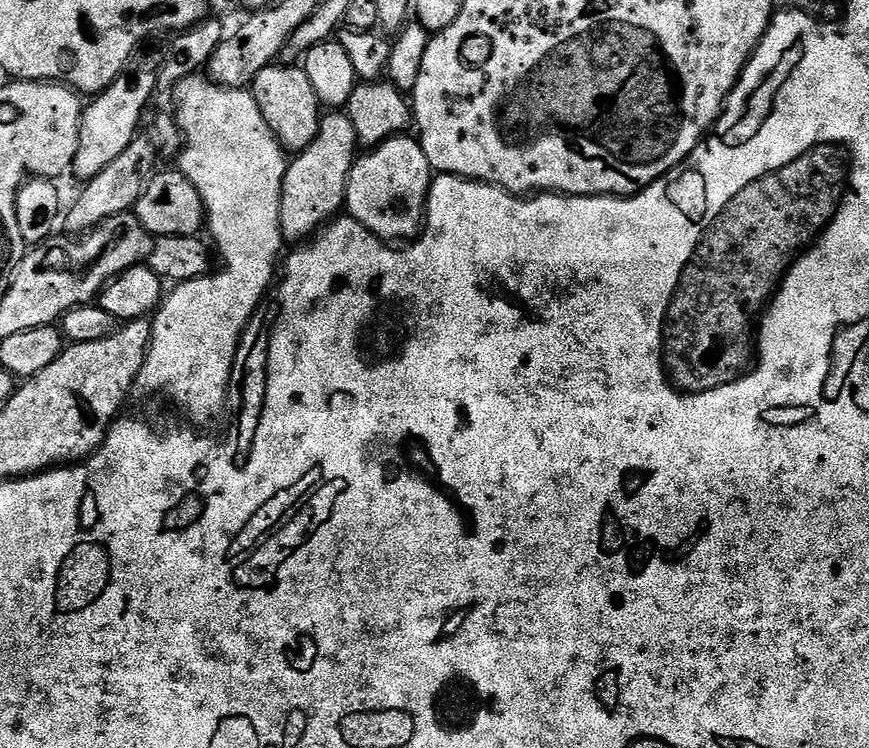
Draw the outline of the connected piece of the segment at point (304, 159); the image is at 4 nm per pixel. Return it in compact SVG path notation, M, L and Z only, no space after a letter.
M343 111L321 115L316 137L302 151L295 153L282 182L280 233L285 241L304 242L345 207L348 175L358 159L358 141L350 118Z

